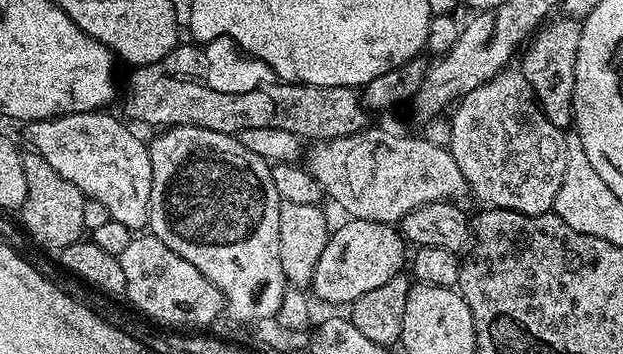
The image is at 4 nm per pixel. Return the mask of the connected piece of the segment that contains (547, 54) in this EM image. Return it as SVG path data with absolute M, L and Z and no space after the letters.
M563 17L560 20L560 23L548 22L526 44L521 55L521 60L523 59L521 72L532 86L535 102L539 104L545 117L553 125L567 129L573 123L571 106L575 100L575 62L577 61L580 24L570 17Z

